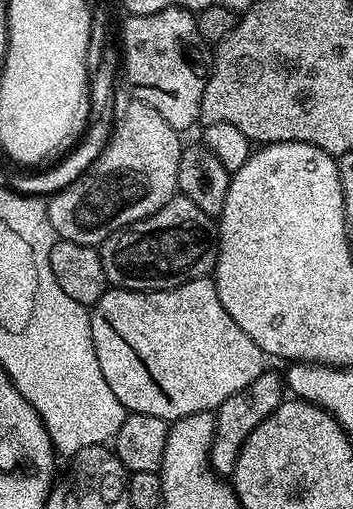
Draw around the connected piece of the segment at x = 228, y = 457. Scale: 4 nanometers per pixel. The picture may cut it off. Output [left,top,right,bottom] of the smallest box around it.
[210,369,284,476]

